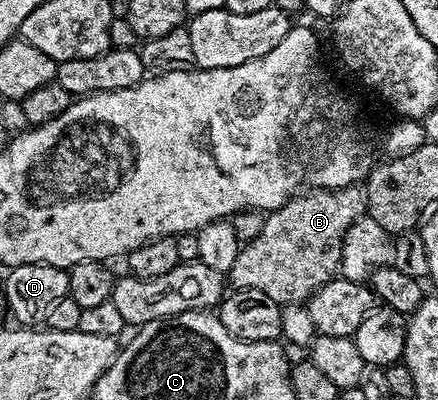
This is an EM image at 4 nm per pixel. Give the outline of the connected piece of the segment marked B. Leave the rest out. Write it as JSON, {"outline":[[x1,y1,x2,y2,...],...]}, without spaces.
{"outline":[[361,185,352,187,334,187,332,189,305,189,288,199,279,209,265,215,263,233,242,246,235,265,227,272,227,279,236,290,259,289,271,297,271,301,288,305,304,304,327,281,331,281,341,270,341,243,345,240,347,229,356,219,366,214,365,188]]}

